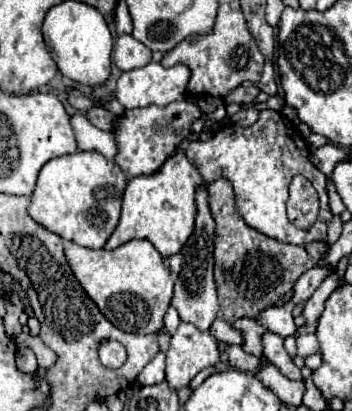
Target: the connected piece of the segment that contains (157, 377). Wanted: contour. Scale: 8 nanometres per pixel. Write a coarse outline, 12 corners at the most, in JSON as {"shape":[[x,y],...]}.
{"shape":[[165,353],[139,373],[141,385],[155,385],[165,379]]}

